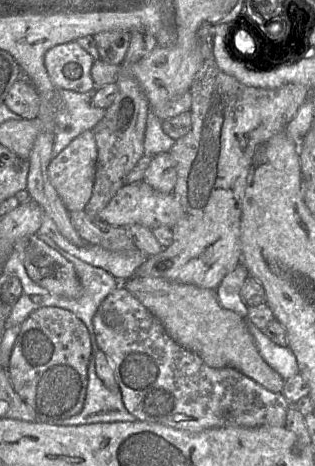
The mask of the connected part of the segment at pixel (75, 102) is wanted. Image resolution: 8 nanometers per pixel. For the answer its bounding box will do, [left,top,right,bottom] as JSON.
[52,89,106,157]

